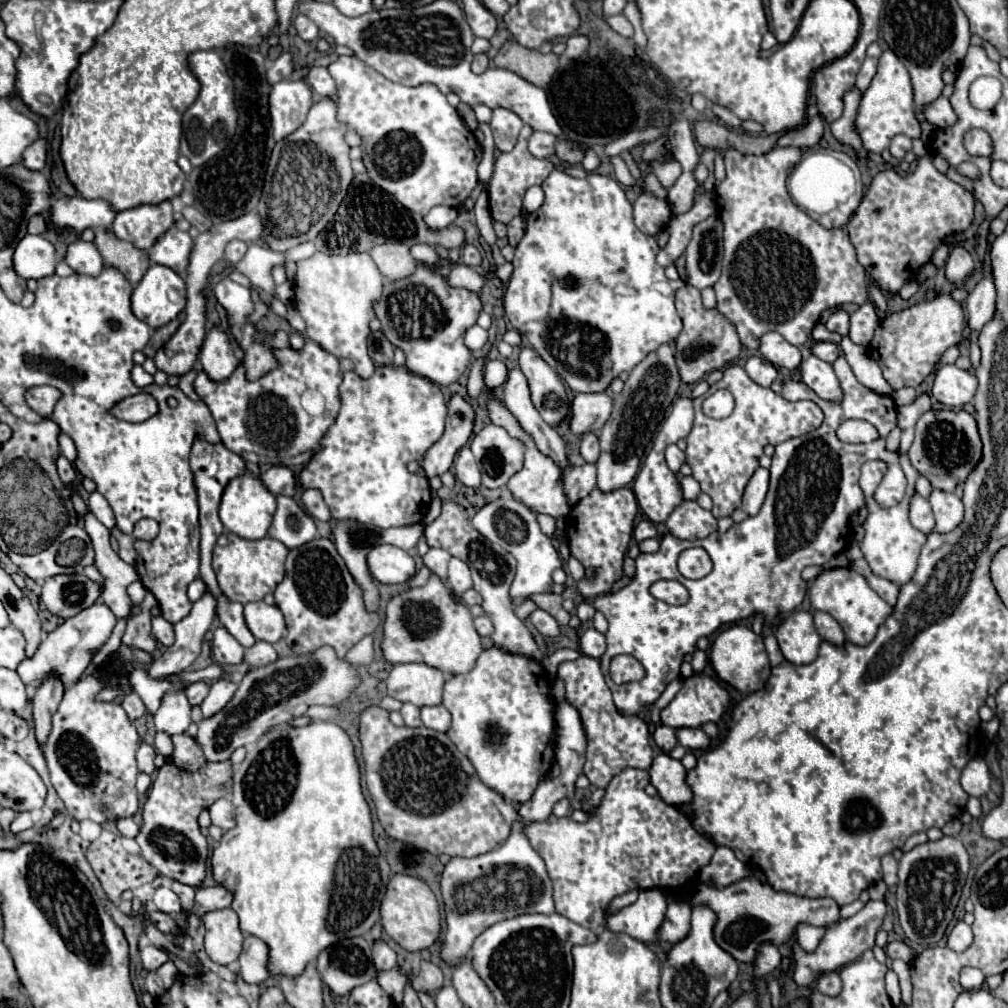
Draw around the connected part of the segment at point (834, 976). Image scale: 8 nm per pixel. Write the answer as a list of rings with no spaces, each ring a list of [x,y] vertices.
[[[837,971],[823,973],[823,975],[817,979],[815,987],[817,987],[821,993],[825,993],[825,995],[831,995],[831,997],[837,995],[837,993],[841,991],[841,979],[839,979],[839,973],[837,973]]]

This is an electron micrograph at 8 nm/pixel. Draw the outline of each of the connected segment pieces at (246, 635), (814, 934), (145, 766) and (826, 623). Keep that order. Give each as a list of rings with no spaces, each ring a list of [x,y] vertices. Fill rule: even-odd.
[[[225,597],[219,599],[217,605],[217,615],[221,619],[221,623],[225,625],[225,629],[243,645],[243,647],[251,647],[255,643],[253,633],[249,631],[245,617],[243,617],[243,605],[241,603],[231,603]]]
[[[801,923],[795,931],[795,937],[797,937],[797,943],[799,947],[805,951],[805,953],[813,953],[821,941],[821,937],[825,935],[827,927],[813,927],[813,925],[805,925]]]
[[[141,743],[139,751],[137,751],[137,765],[139,765],[139,771],[151,775],[151,773],[155,771],[153,759],[155,759],[155,749],[153,749],[151,745],[147,745],[147,743]]]
[[[815,611],[813,617],[815,617],[815,627],[817,627],[817,633],[821,639],[825,639],[829,643],[837,643],[837,647],[841,647],[841,643],[845,643],[845,633],[831,615]]]

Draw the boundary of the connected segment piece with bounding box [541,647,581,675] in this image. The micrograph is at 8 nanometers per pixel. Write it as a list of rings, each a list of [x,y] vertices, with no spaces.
[[[563,647],[563,649],[557,649],[557,651],[549,653],[541,663],[543,663],[543,667],[545,667],[545,671],[547,671],[547,673],[557,675],[557,667],[559,667],[561,663],[565,663],[565,661],[573,661],[573,659],[577,659],[579,655],[581,655],[579,651]]]

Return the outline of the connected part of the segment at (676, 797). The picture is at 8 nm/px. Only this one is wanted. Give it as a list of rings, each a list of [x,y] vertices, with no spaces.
[[[661,753],[653,759],[653,765],[649,769],[651,783],[655,785],[657,793],[669,803],[669,805],[683,805],[691,799],[691,791],[685,783],[685,767],[681,761],[673,759],[667,753]]]

